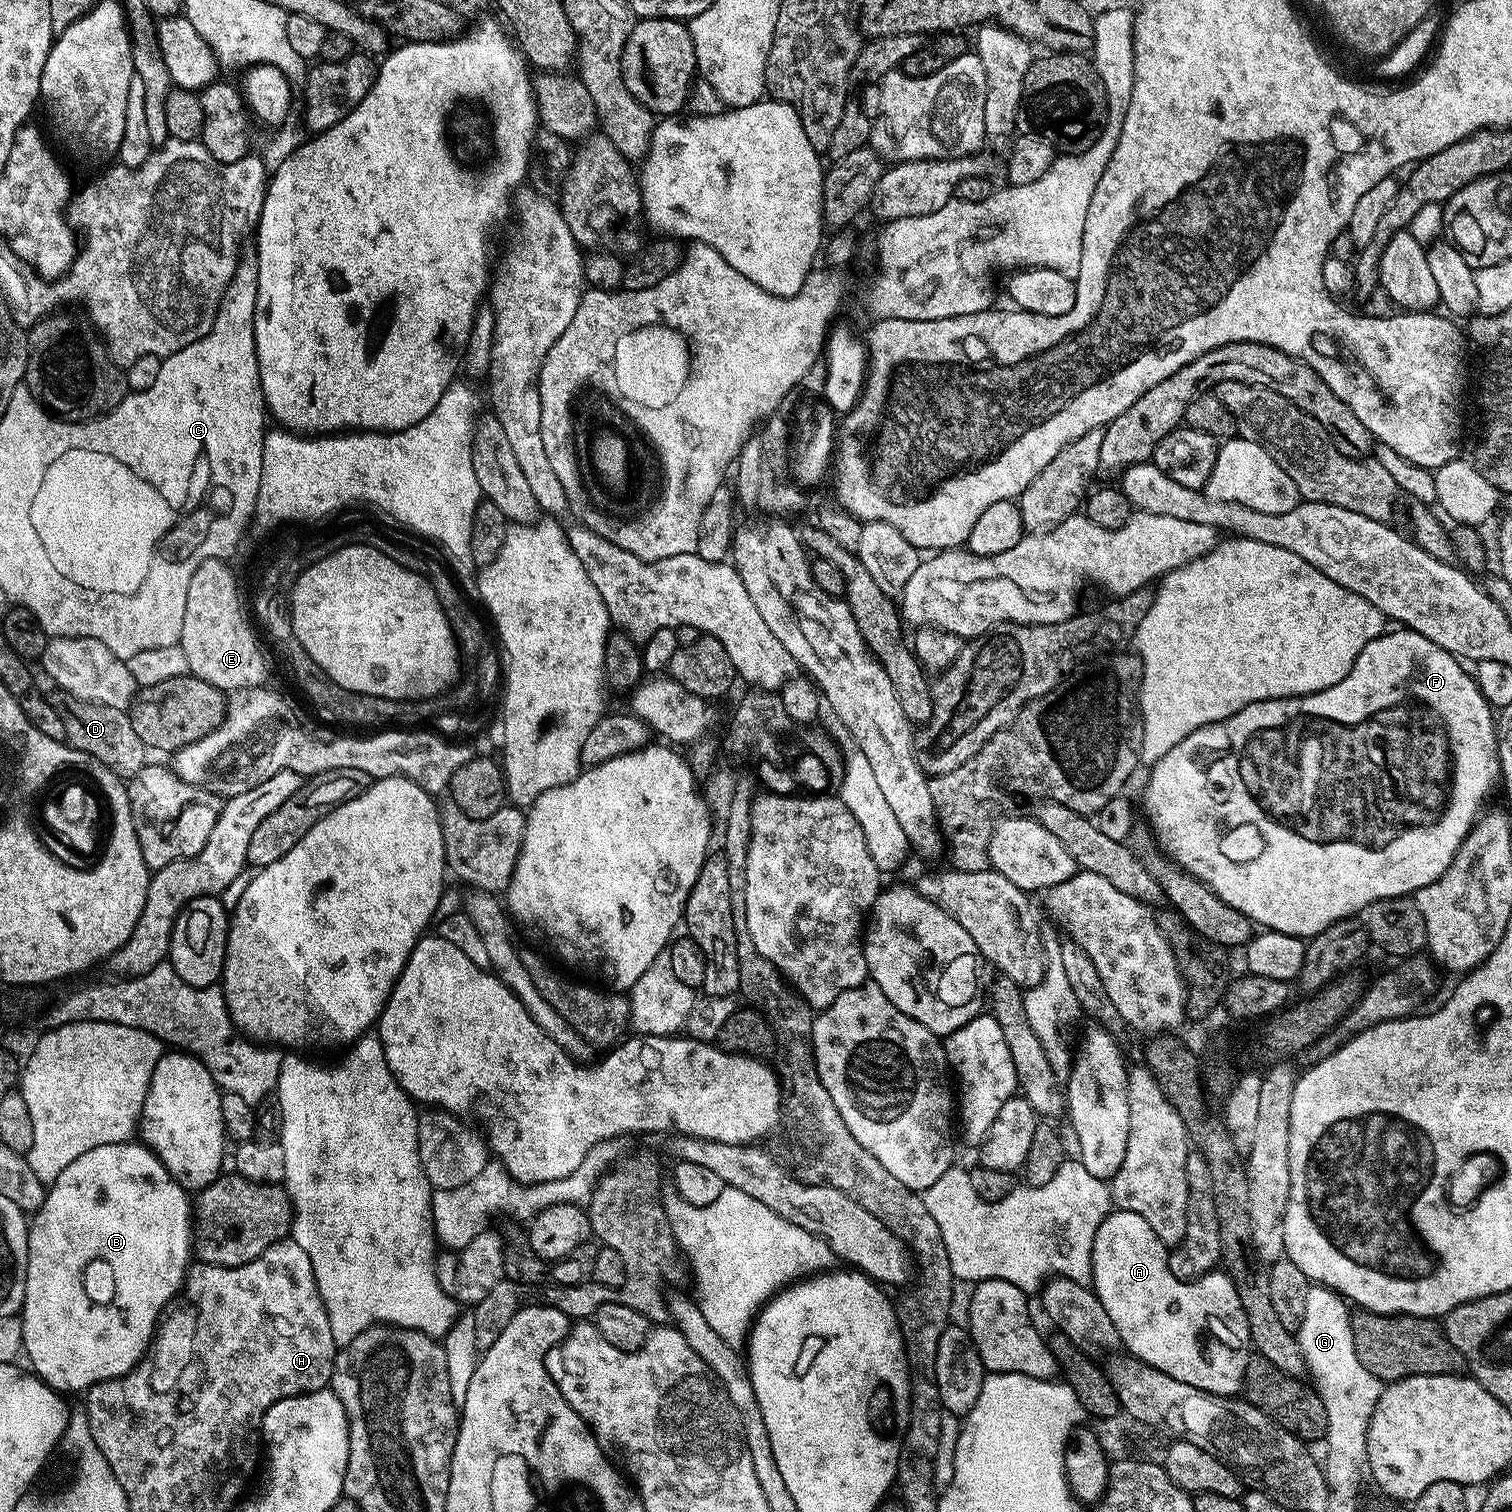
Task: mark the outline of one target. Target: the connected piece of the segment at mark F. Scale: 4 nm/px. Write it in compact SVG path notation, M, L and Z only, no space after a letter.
M1411 630L1396 631L1400 632L1385 631L1384 635L1374 638L1374 642L1370 642L1365 646L1362 654L1358 654L1350 674L1342 682L1309 696L1287 696L1281 700L1263 700L1262 702L1247 704L1245 708L1238 710L1233 716L1228 716L1224 720L1194 730L1189 736L1182 738L1182 742L1178 742L1178 746L1171 748L1161 760L1157 760L1151 765L1152 773L1149 774L1148 785L1144 788L1144 808L1148 811L1149 818L1152 819L1152 828L1156 831L1157 838L1168 847L1167 855L1175 860L1177 864L1180 864L1184 871L1192 875L1194 879L1204 883L1218 898L1228 903L1235 910L1241 911L1252 921L1253 925L1259 926L1261 929L1301 938L1311 938L1317 936L1322 930L1329 928L1336 920L1347 920L1363 913L1364 909L1369 908L1376 900L1394 898L1395 896L1412 896L1422 886L1430 886L1430 882L1437 880L1450 866L1458 846L1466 838L1466 834L1472 829L1473 824L1481 815L1480 803L1484 800L1484 794L1490 784L1497 783L1498 777L1501 775L1499 754L1496 748L1497 721L1494 719L1494 709L1492 705L1486 702L1486 698L1478 690L1473 673L1469 669L1467 672L1463 668L1465 665L1457 657L1452 656L1446 650L1442 650L1442 646L1430 642L1430 638Z

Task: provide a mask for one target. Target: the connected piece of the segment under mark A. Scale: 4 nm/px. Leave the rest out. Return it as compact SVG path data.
M1113 1210L1102 1222L1102 1226L1098 1228L1098 1234L1094 1238L1091 1287L1094 1289L1097 1298L1102 1302L1106 1314L1110 1314L1110 1322L1114 1322L1114 1328L1118 1330L1120 1335L1120 1344L1123 1347L1128 1347L1126 1352L1129 1357L1135 1357L1146 1362L1152 1368L1162 1370L1162 1374L1170 1374L1170 1378L1178 1378L1178 1382L1186 1382L1186 1386L1198 1386L1198 1390L1209 1392L1215 1396L1236 1396L1244 1387L1246 1366L1254 1355L1246 1310L1242 1308L1242 1298L1238 1296L1236 1284L1224 1270L1208 1272L1201 1280L1187 1281L1174 1278L1174 1274L1168 1265L1169 1255L1169 1249L1158 1238L1158 1234L1154 1234L1154 1230L1150 1230L1150 1222L1146 1222L1146 1218L1142 1218L1133 1212Z

